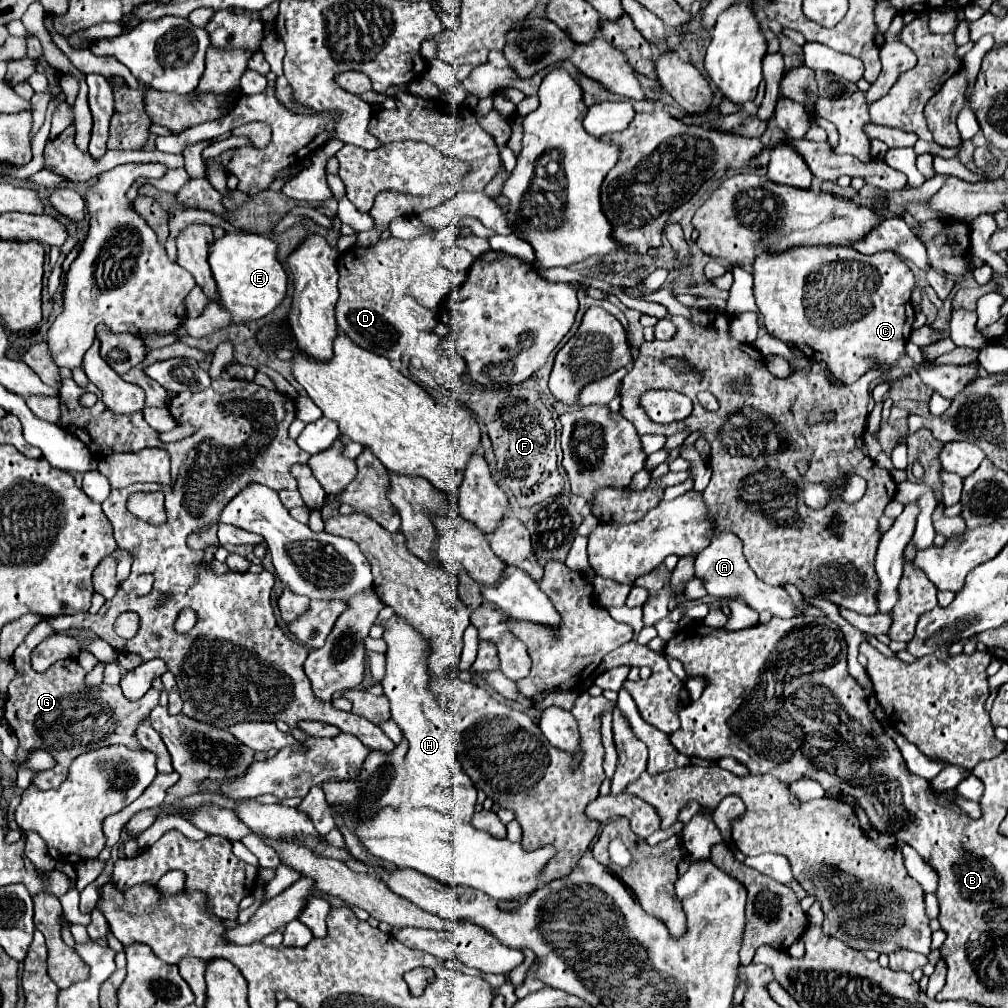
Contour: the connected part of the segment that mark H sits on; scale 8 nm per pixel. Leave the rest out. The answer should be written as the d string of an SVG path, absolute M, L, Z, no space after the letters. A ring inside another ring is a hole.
M397 615L389 619L383 639L389 645L389 651L387 651L387 671L381 685L391 703L391 717L395 719L395 723L401 727L403 735L409 741L409 751L405 761L411 783L411 803L441 813L459 815L463 821L469 823L475 811L477 789L473 787L469 775L463 771L457 759L457 751L453 747L453 731L445 721L445 711L427 691L429 647L425 639Z

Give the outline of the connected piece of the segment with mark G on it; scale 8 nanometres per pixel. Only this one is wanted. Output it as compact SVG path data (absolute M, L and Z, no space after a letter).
M41 621L37 623L37 627L29 631L25 641L15 649L13 665L21 669L25 677L17 677L9 683L9 699L5 703L5 713L3 713L3 717L7 719L7 723L11 725L13 733L19 739L17 765L25 759L25 753L29 749L47 749L57 759L55 769L41 771L33 779L33 783L43 791L59 787L67 779L69 765L73 763L73 759L85 751L93 751L115 743L123 743L133 749L141 747L135 739L135 729L159 701L157 689L149 689L141 699L131 703L131 699L123 695L119 685L103 683L101 687L85 687L83 683L85 671L73 659L55 661L43 673L33 671L31 651L51 635L55 635L55 631L49 627L47 621Z

